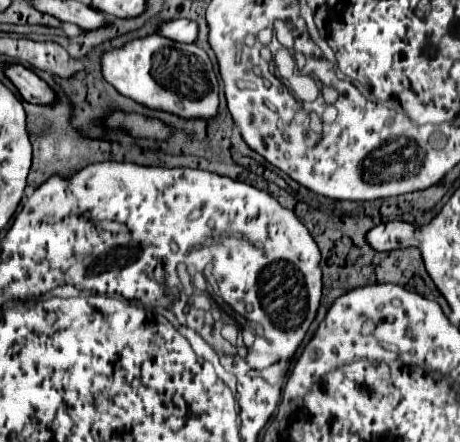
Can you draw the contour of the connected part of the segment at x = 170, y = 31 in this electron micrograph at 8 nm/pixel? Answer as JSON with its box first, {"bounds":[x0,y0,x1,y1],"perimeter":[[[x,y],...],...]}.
{"bounds":[159,20,197,44],"perimeter":[[[171,20],[167,24],[161,26],[159,34],[163,34],[165,38],[171,38],[175,42],[185,42],[185,44],[193,44],[197,38],[197,26],[193,20]]]}

